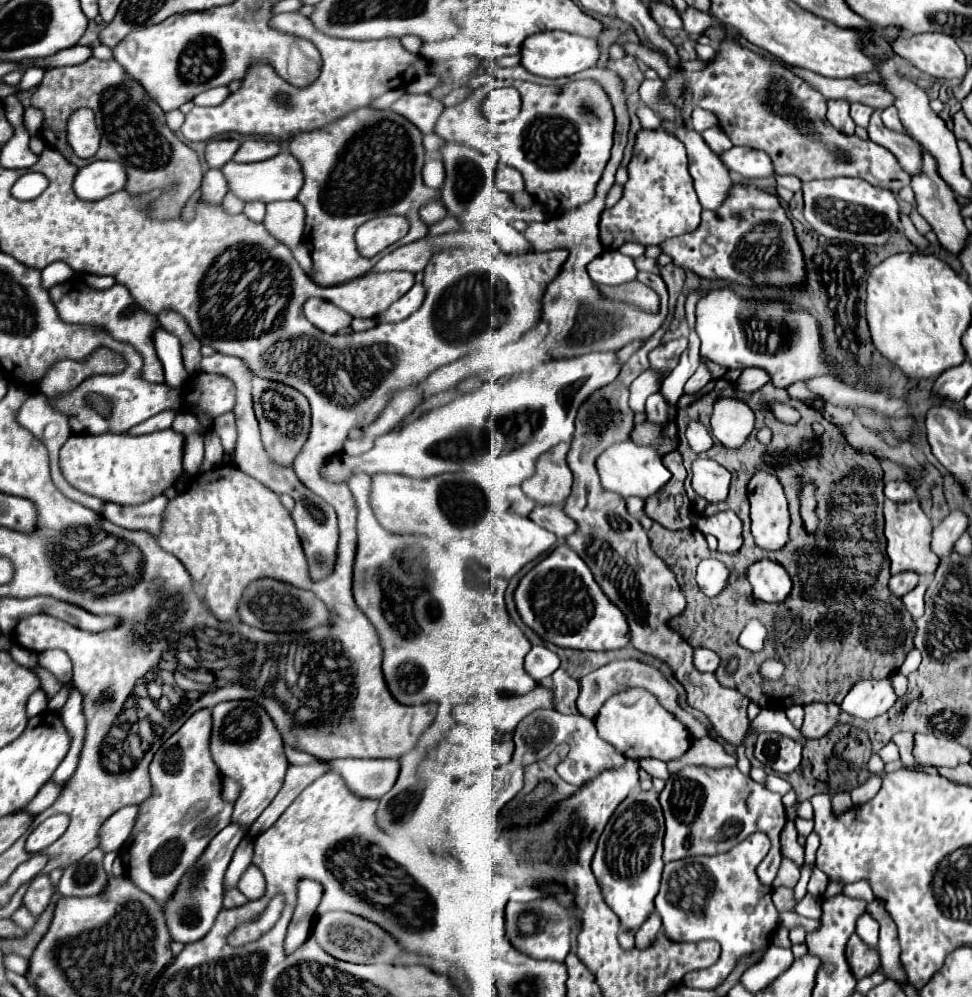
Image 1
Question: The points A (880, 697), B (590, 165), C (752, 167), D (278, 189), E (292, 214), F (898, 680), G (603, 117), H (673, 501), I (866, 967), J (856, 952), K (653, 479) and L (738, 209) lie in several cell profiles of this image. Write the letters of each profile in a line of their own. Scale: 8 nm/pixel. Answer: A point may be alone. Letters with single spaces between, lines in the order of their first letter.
A
B G
C
D
E
F
H
I J
K
L

